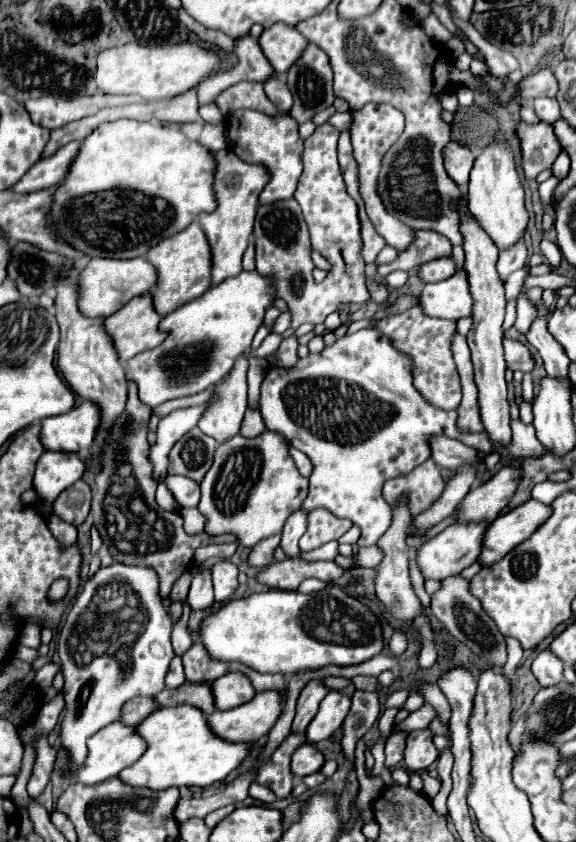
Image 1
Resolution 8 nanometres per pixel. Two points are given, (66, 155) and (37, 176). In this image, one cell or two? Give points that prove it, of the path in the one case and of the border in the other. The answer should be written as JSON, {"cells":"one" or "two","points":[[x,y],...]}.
{"cells":"one","points":[[37,170]]}

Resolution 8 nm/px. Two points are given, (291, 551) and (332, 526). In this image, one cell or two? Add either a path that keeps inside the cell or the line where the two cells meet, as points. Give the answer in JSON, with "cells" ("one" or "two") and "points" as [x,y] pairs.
{"cells":"two","points":[[302,553],[299,546],[299,542],[302,538],[302,535],[304,535],[305,530],[307,529],[307,512]]}

